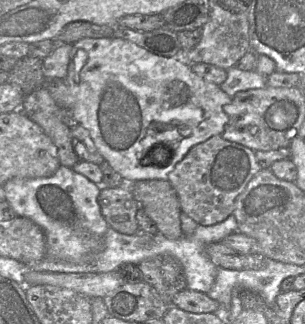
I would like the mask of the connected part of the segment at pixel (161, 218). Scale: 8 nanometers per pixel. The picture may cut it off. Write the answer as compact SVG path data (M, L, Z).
M168 179L127 182L140 208L155 222L158 233L168 239L184 236L181 229L180 202Z

